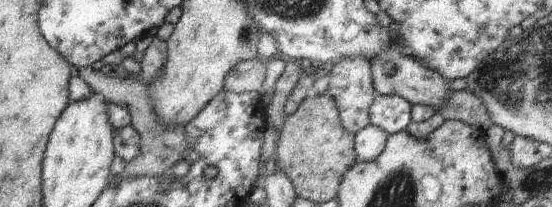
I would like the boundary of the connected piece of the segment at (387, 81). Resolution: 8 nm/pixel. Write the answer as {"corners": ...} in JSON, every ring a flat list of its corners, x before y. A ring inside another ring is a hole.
{"corners":[[390,26,393,36,393,46,385,49,378,57,371,62,371,75,373,85,380,95,398,95,404,97,412,106,426,105,434,110,445,104,449,96,454,92,450,89,450,81,440,76,436,71,427,69,416,59,406,56,399,45,395,42,398,28]]}

